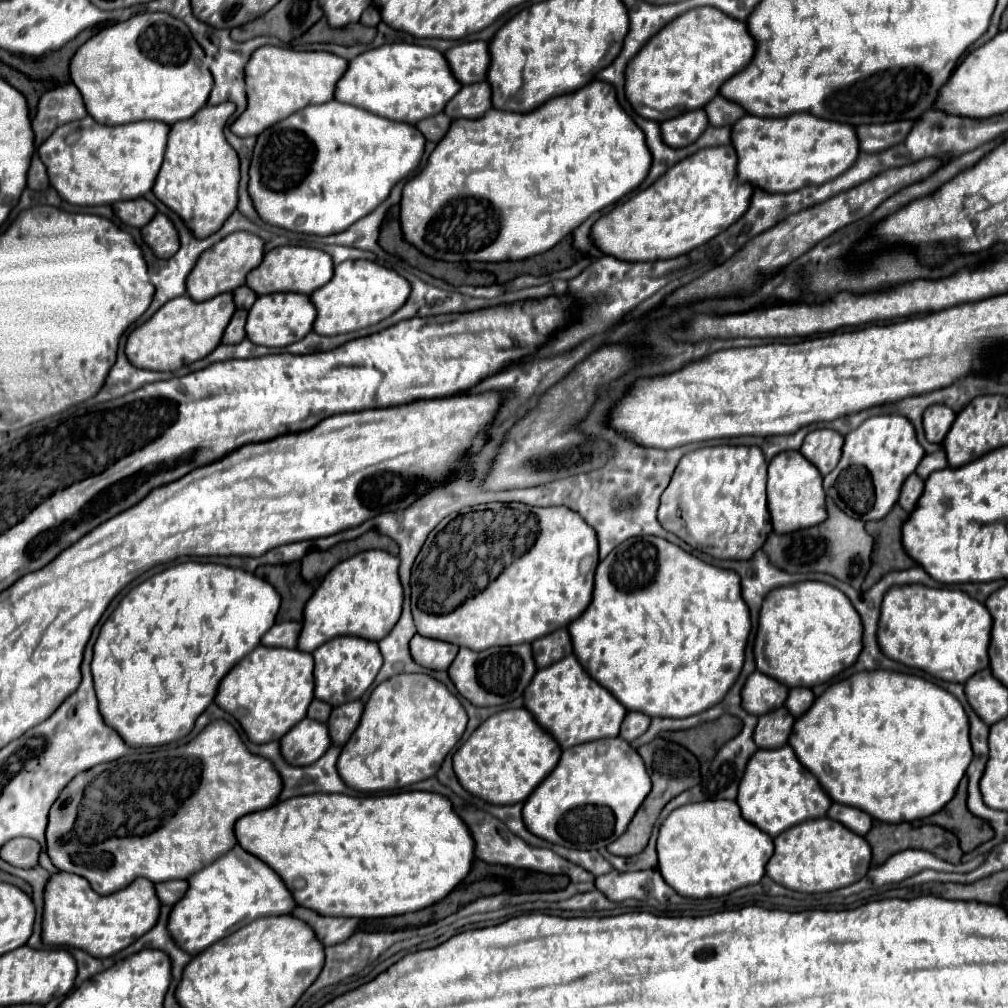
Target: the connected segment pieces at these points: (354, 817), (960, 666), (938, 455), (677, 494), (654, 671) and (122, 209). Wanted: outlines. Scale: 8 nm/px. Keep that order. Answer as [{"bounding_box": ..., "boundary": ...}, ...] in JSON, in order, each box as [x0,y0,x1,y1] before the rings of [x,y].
[{"bounding_box":[236,791,474,917],"boundary":[[[406,791],[396,795],[392,793],[392,795],[368,795],[368,797],[324,793],[302,795],[296,799],[280,801],[266,811],[258,811],[242,817],[236,823],[236,839],[246,851],[250,851],[258,859],[274,867],[274,871],[284,879],[286,887],[290,889],[298,905],[314,909],[320,915],[336,915],[336,917],[390,917],[390,915],[402,915],[402,913],[426,909],[448,897],[468,877],[474,863],[474,839],[470,839],[470,831],[466,831],[466,825],[462,823],[462,819],[458,819],[458,813],[454,811],[450,799],[440,793],[428,793],[428,791]]]},{"bounding_box":[878,585,992,683],"boundary":[[[924,585],[892,587],[882,601],[878,643],[886,657],[922,669],[938,679],[966,683],[970,675],[988,667],[992,619],[986,607],[958,589],[932,589]]]},{"bounding_box":[916,449,948,479],"boundary":[[[940,449],[936,453],[928,453],[924,455],[922,463],[916,467],[916,473],[922,475],[922,479],[926,479],[932,471],[940,471],[940,469],[946,469],[948,467],[948,461],[946,461],[946,453]]]},{"bounding_box":[658,447,772,559],"boundary":[[[702,447],[686,453],[660,499],[658,521],[690,547],[718,559],[750,559],[772,531],[766,507],[766,459],[758,447]]]},{"bounding_box":[568,535,752,719],"boundary":[[[644,535],[644,537],[626,539],[624,543],[614,547],[614,551],[610,551],[604,561],[600,561],[600,565],[596,569],[594,599],[588,605],[588,609],[568,625],[572,645],[574,645],[574,655],[578,657],[578,661],[586,669],[586,673],[592,679],[596,679],[602,687],[606,687],[628,711],[640,711],[648,717],[672,717],[672,719],[704,713],[706,709],[718,705],[726,697],[726,693],[736,683],[736,679],[742,671],[744,649],[746,649],[746,641],[748,641],[752,623],[750,623],[750,611],[748,611],[746,603],[742,603],[740,591],[742,591],[742,587],[738,587],[738,575],[734,575],[734,571],[708,565],[708,563],[700,561],[698,557],[682,551],[678,545],[662,539],[662,537]]]},{"bounding_box":[112,199,156,229],"boundary":[[[132,199],[132,201],[118,201],[112,205],[114,213],[122,219],[122,223],[130,227],[142,229],[150,219],[156,215],[156,207],[148,199]]]}]

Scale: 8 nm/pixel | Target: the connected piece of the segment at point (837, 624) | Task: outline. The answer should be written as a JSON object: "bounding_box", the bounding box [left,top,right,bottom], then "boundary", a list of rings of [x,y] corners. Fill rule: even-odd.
{"bounding_box":[754,581,862,687],"boundary":[[[802,581],[802,583],[794,583],[794,585],[786,585],[786,587],[780,587],[780,589],[774,589],[770,591],[770,595],[766,595],[764,603],[762,603],[762,609],[760,609],[760,625],[758,625],[758,633],[756,633],[756,641],[754,641],[754,657],[756,657],[756,667],[760,673],[768,675],[768,677],[774,677],[776,681],[784,683],[786,687],[814,687],[814,685],[820,685],[820,683],[826,683],[834,677],[838,677],[844,669],[852,667],[854,661],[858,659],[860,651],[862,651],[862,621],[860,621],[860,615],[858,611],[854,611],[854,605],[850,603],[850,599],[846,599],[846,595],[842,595],[840,589],[828,585],[828,583],[822,583],[822,581]]]}

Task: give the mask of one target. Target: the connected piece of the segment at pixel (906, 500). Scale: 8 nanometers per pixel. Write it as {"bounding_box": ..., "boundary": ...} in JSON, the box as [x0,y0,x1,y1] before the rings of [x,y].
{"bounding_box":[898,473,924,513],"boundary":[[[916,473],[910,475],[910,479],[906,479],[906,483],[902,485],[902,495],[900,495],[900,499],[898,499],[898,505],[900,505],[906,513],[910,513],[910,511],[914,509],[916,501],[918,501],[918,497],[922,495],[922,491],[924,491],[924,481],[922,481]]]}

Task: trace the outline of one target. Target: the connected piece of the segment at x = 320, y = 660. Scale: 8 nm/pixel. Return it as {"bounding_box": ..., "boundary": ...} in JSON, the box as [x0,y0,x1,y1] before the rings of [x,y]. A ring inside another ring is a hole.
{"bounding_box":[312,635,382,707],"boundary":[[[350,635],[330,639],[322,647],[318,647],[312,653],[312,657],[314,657],[314,683],[316,683],[314,697],[332,703],[332,707],[360,699],[382,667],[382,655],[378,651],[378,643]]]}

